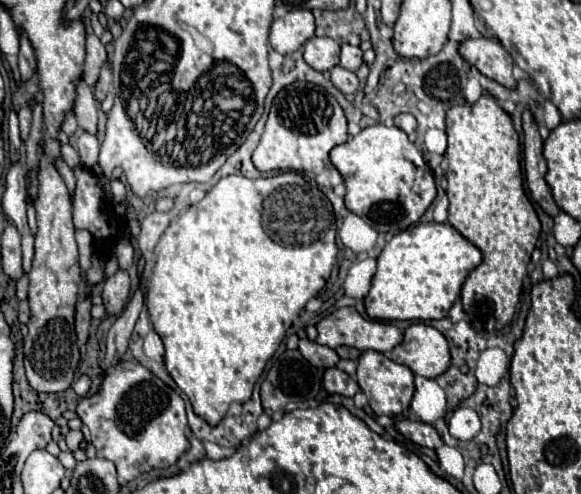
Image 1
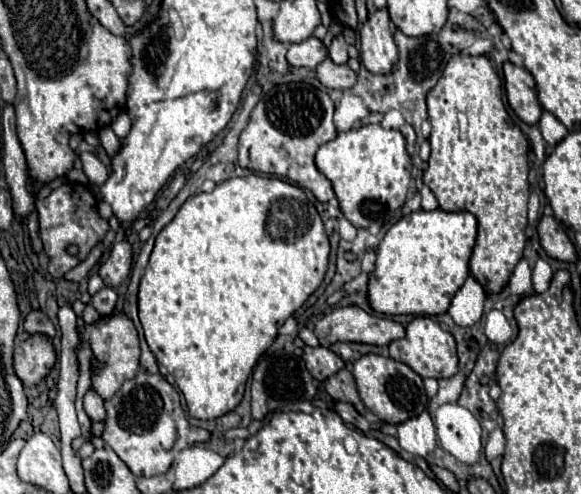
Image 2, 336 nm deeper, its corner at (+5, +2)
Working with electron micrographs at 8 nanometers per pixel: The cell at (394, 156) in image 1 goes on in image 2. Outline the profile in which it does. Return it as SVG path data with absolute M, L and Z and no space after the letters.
M364 125L338 133L334 141L324 143L316 153L318 171L332 183L344 217L354 227L372 227L390 221L402 209L412 181L412 161L400 131L382 129L380 125Z

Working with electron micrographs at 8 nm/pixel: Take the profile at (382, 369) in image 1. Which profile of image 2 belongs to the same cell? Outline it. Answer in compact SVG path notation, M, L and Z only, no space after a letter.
M364 355L354 363L354 379L358 385L358 393L360 399L364 401L366 409L372 411L374 415L378 415L384 423L404 423L416 415L420 415L426 407L428 407L428 395L424 391L424 383L422 377L412 371L406 363L394 361L390 357L382 357L382 355Z

